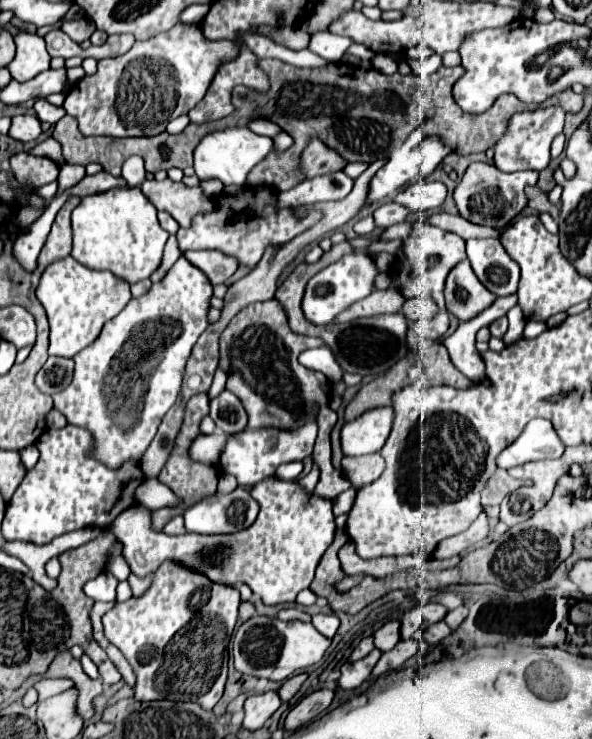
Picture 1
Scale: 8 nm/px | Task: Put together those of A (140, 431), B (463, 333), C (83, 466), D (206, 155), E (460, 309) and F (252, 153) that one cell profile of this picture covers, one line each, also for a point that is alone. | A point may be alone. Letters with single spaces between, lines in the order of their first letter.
A
B
C
D F
E

